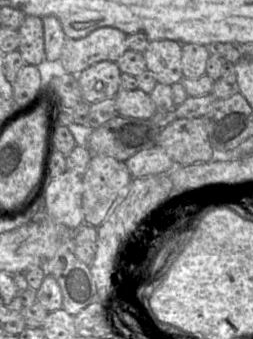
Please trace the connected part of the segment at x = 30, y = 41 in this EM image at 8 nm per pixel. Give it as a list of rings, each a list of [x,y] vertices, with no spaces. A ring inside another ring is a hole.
[[[26,16],[18,32],[20,43],[17,51],[26,63],[28,65],[38,65],[46,61],[42,17]]]

